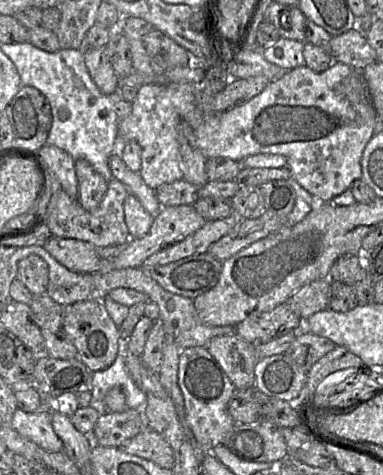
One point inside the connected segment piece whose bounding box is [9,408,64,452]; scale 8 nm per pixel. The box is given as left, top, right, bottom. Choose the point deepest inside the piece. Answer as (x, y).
(37, 426)

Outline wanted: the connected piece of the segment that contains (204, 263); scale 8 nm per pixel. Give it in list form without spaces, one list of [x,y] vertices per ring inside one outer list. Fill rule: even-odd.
[[[207,251],[150,268],[149,275],[168,292],[194,299],[218,283],[222,267],[223,261]]]

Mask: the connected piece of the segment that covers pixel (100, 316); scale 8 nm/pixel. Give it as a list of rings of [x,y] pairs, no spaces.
[[[85,300],[64,306],[63,328],[77,348],[78,358],[91,372],[106,370],[122,352],[120,329],[109,316],[102,300]]]

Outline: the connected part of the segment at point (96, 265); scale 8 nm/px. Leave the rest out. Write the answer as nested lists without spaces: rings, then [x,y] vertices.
[[[51,236],[43,246],[60,264],[77,273],[100,272],[105,261],[93,244],[68,238]]]

